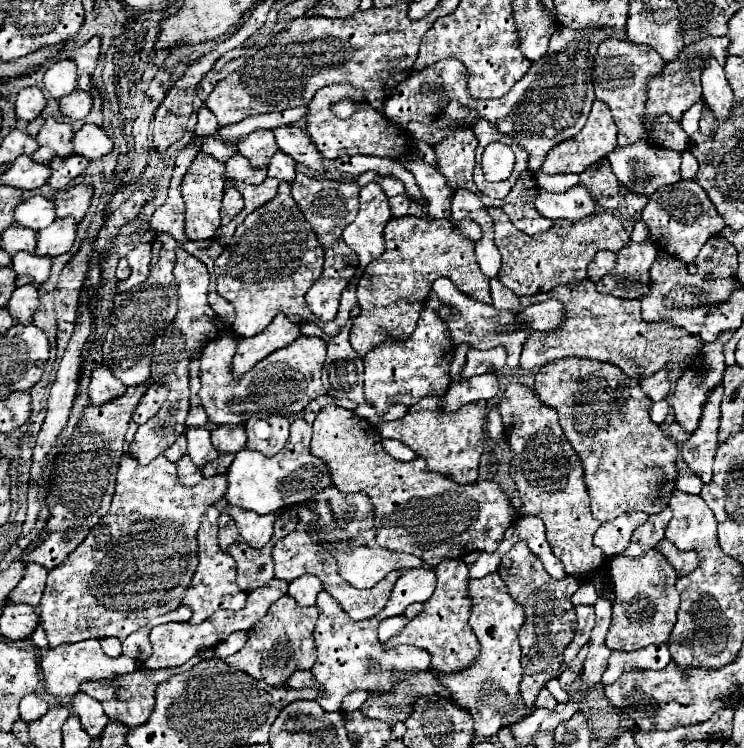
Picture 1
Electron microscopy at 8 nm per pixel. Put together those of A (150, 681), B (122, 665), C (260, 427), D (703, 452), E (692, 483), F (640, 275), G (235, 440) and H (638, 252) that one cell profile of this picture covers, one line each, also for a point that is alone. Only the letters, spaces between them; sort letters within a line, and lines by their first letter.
A
B
C
D
E
F H
G

